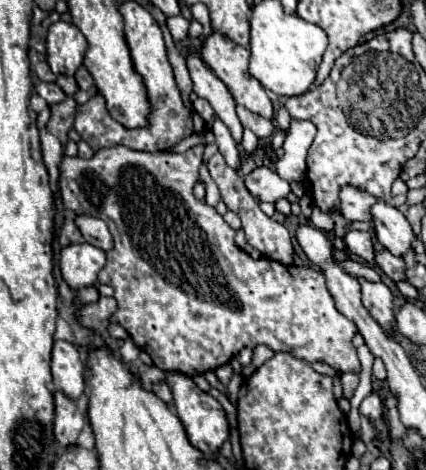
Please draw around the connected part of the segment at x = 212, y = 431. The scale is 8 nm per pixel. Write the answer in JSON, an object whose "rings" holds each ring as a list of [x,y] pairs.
{"rings":[[[166,372],[166,382],[168,382],[170,390],[172,390],[176,414],[180,418],[180,422],[184,424],[184,430],[188,434],[190,444],[194,448],[198,448],[200,452],[204,452],[204,454],[214,454],[216,450],[220,450],[222,442],[230,436],[228,422],[226,422],[226,414],[224,414],[224,408],[220,406],[220,402],[214,400],[208,392],[202,392],[202,398],[200,398],[200,388],[186,374]]]}

